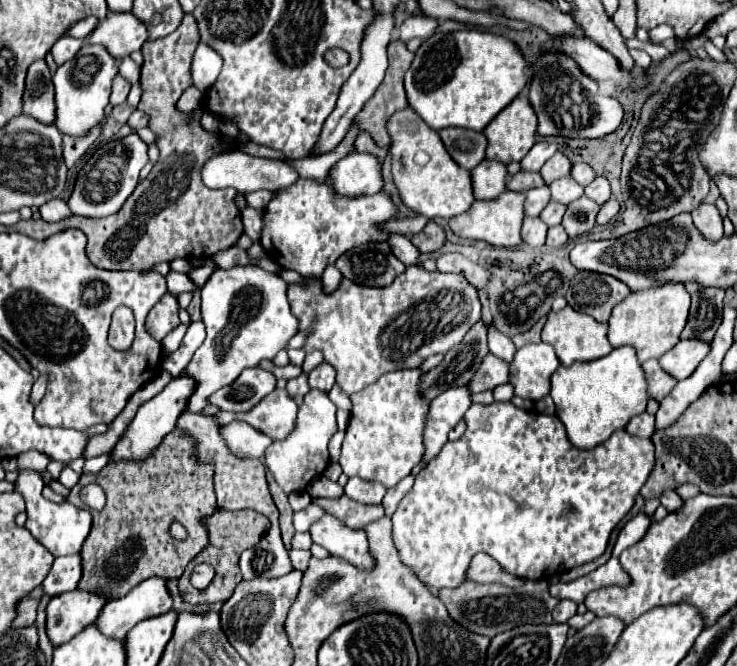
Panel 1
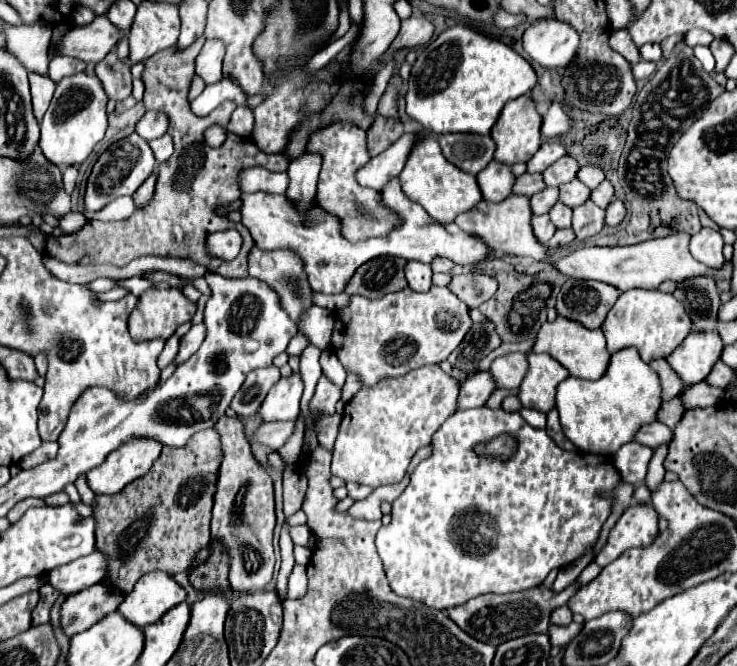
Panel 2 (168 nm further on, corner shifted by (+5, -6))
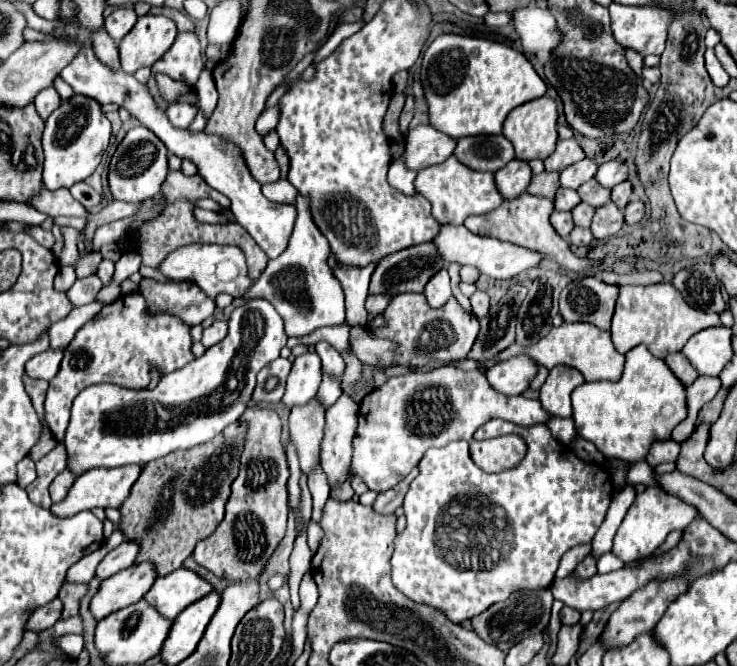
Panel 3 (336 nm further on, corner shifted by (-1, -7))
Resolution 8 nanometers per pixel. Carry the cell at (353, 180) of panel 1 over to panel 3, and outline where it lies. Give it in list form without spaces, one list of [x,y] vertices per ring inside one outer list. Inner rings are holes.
[[[418,125],[408,131],[404,147],[404,163],[412,171],[446,161],[454,153],[456,139],[436,131],[432,125]]]

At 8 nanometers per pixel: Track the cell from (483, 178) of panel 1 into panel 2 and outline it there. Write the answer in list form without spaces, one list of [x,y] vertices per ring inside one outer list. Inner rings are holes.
[[[492,160],[476,178],[478,178],[478,186],[482,188],[484,200],[490,202],[502,202],[504,198],[508,198],[516,182],[512,168],[496,160]]]

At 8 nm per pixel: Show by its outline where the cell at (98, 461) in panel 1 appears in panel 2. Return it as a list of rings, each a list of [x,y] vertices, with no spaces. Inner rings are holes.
[[[85,474],[79,476],[75,482],[75,486],[81,496],[81,501],[86,505],[92,506],[95,501],[95,494],[88,486]]]

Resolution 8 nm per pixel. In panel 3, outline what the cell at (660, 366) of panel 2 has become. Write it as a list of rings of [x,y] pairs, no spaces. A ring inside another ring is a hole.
[[[672,353],[672,355],[668,355],[664,361],[668,363],[670,371],[682,381],[684,387],[692,385],[692,381],[698,377],[698,373],[694,373],[692,365],[686,361],[686,357],[684,357],[682,353]]]

